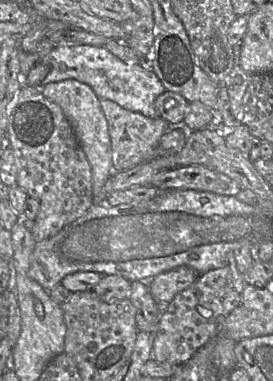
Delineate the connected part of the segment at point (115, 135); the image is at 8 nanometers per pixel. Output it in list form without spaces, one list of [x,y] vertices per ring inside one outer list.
[[[99,99],[99,104],[108,125],[113,172],[117,173],[132,169],[163,153],[159,152],[159,141],[170,129],[170,125],[163,118],[146,117],[141,113],[126,110],[107,99]]]

